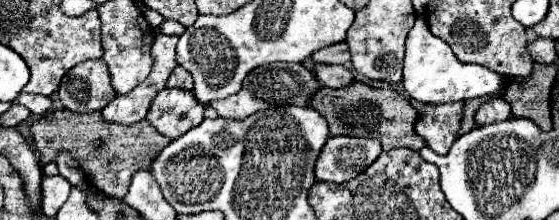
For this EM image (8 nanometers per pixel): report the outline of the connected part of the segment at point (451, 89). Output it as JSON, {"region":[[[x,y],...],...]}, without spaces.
{"region":[[[423,17],[417,19],[415,27],[409,31],[405,47],[405,69],[403,69],[403,87],[405,91],[421,103],[453,103],[467,101],[473,97],[483,97],[497,93],[503,85],[503,77],[487,71],[479,65],[463,65],[455,59],[449,45],[439,41],[429,29]]]}

